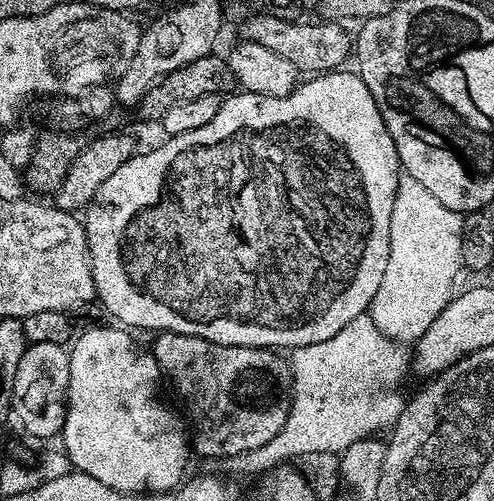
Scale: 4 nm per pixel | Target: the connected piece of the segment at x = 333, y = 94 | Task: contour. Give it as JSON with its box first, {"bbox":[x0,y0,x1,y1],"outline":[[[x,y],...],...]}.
{"bbox":[83,70,403,350],"outline":[[[338,70],[314,75],[312,78],[306,79],[309,80],[306,84],[305,81],[298,83],[293,92],[286,96],[264,96],[263,94],[255,94],[244,90],[238,91],[236,94],[226,95],[222,99],[219,114],[215,114],[215,118],[211,118],[211,122],[207,122],[207,126],[199,126],[199,130],[187,130],[187,134],[170,136],[164,141],[166,144],[162,148],[153,148],[150,152],[138,151],[127,162],[123,162],[123,166],[119,166],[119,170],[115,170],[115,174],[111,174],[111,178],[107,178],[107,182],[103,182],[103,186],[99,186],[97,196],[89,203],[88,208],[84,209],[83,223],[87,246],[89,247],[89,265],[91,266],[91,274],[97,291],[96,299],[112,319],[113,316],[117,319],[114,321],[118,325],[128,326],[130,329],[150,328],[153,334],[178,332],[184,336],[198,336],[216,344],[292,350],[315,342],[327,342],[327,338],[335,338],[335,334],[339,334],[339,330],[343,330],[343,326],[347,326],[347,322],[351,322],[351,318],[359,318],[368,313],[369,305],[373,303],[375,298],[375,290],[379,290],[379,282],[383,282],[383,274],[387,271],[391,210],[395,206],[397,182],[402,175],[403,169],[401,159],[398,158],[395,150],[395,142],[379,114],[379,106],[375,106],[375,98],[371,98],[371,90],[367,90],[367,86],[361,81],[361,77],[357,75],[356,71],[345,71]]]}

